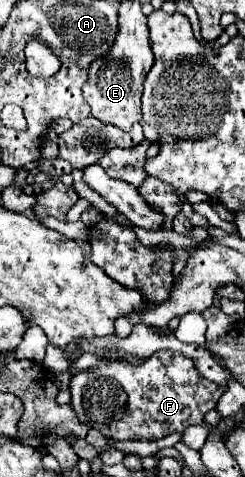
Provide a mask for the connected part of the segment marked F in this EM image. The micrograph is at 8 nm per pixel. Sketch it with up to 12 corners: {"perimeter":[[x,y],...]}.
{"perimeter":[[170,350],[70,380],[78,420],[154,442],[206,424],[226,386]]}

